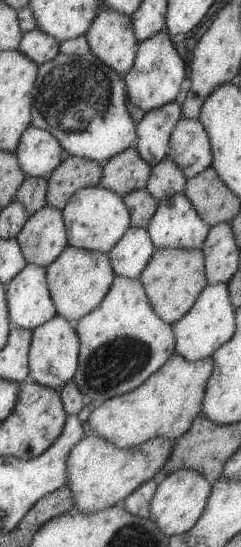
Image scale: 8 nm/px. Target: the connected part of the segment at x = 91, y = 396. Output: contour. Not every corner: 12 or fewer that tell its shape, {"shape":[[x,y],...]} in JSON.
{"shape":[[114,276],[72,324],[72,380],[95,405],[174,352],[139,278]]}

